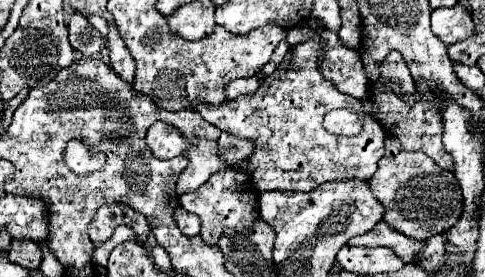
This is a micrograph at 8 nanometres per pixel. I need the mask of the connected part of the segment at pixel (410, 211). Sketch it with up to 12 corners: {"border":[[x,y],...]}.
{"border":[[423,153],[383,157],[369,187],[411,239],[463,211],[455,173]]}

